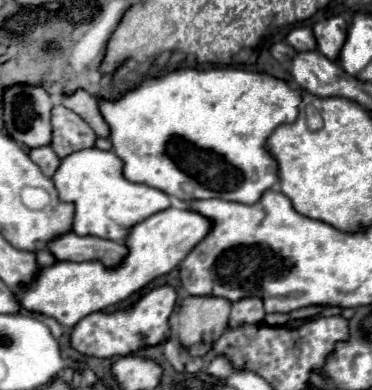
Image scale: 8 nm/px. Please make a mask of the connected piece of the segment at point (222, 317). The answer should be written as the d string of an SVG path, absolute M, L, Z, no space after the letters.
M186 298L180 304L176 334L180 348L190 358L206 356L224 334L230 316L230 302L224 298Z

